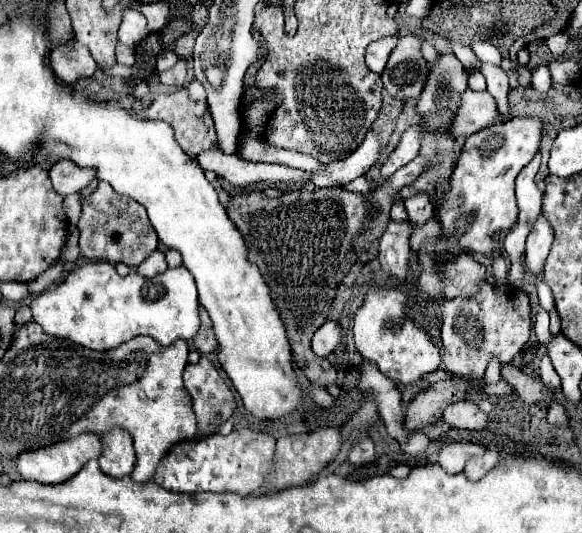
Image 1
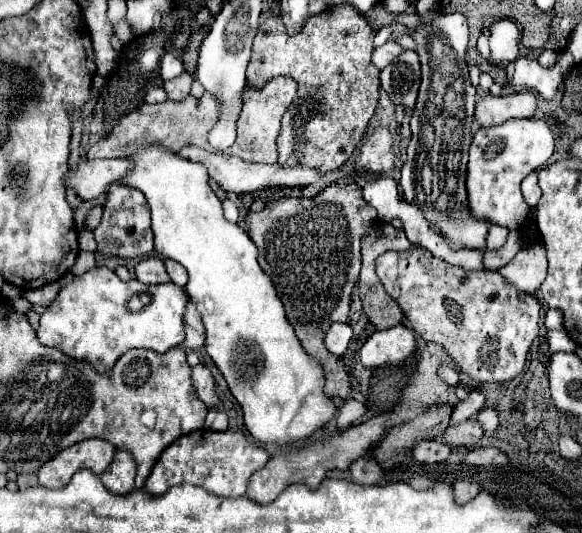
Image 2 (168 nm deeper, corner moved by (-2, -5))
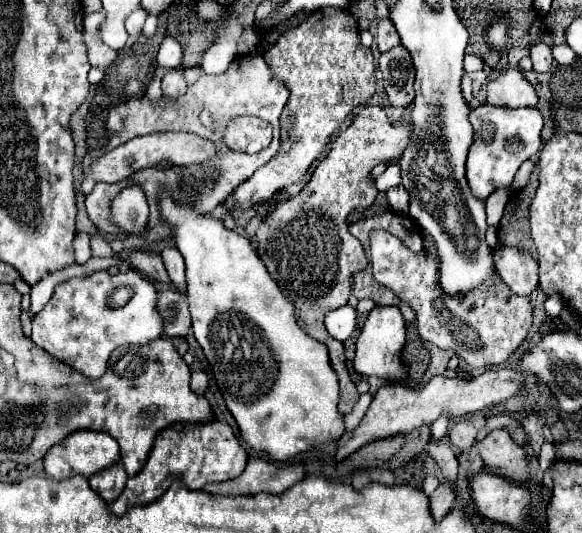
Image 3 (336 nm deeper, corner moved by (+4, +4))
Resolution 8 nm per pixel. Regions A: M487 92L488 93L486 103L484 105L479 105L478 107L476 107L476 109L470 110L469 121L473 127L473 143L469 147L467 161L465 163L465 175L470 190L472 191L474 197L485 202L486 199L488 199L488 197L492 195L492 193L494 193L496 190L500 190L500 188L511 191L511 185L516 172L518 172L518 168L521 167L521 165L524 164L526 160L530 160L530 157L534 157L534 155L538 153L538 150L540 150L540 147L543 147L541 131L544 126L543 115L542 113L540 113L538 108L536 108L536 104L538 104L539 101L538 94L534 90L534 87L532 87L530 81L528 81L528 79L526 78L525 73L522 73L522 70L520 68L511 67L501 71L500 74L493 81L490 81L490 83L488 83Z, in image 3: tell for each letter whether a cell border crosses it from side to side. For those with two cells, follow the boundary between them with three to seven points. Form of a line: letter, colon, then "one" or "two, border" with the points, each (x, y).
A: two, border (485, 104), (489, 103), (495, 106), (513, 108), (522, 106), (535, 108)

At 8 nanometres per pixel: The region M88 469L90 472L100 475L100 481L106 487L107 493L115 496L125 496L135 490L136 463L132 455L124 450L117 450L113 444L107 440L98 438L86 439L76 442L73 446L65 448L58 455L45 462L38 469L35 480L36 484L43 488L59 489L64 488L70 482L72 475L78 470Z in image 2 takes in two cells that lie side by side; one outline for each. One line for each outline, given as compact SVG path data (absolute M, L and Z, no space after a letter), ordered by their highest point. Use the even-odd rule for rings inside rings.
M98 438L76 442L58 455L45 462L38 469L36 484L43 488L64 488L72 475L78 470L88 469L96 475L102 475L114 460L116 448L107 440Z
M116 450L114 460L108 469L100 475L100 481L107 493L125 496L135 490L136 463L132 455L124 450Z

